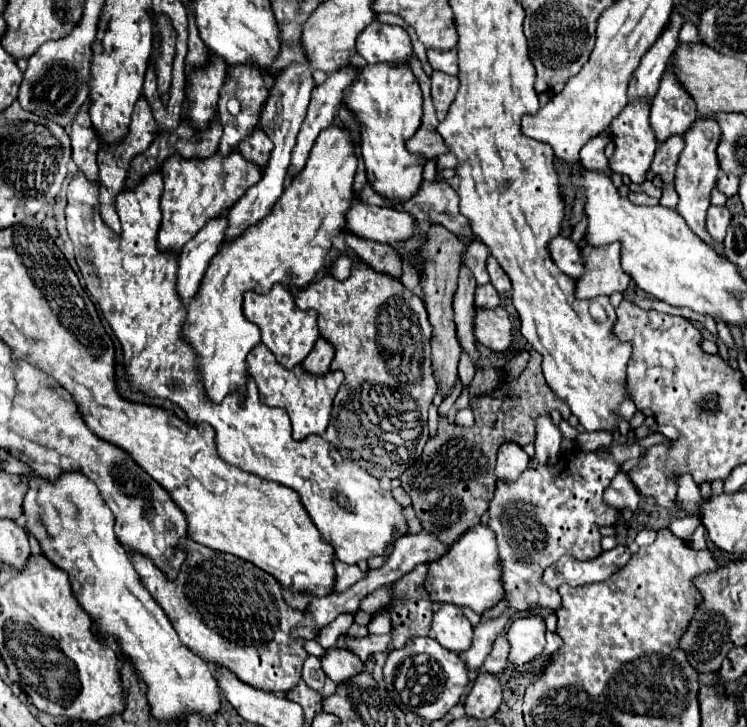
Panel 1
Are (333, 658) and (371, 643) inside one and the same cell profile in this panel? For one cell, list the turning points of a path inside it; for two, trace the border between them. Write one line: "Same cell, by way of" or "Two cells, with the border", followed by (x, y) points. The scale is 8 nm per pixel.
Two cells, with the border (345, 648), (349, 649), (349, 651), (352, 651), (357, 657), (359, 657), (359, 659), (364, 664)

